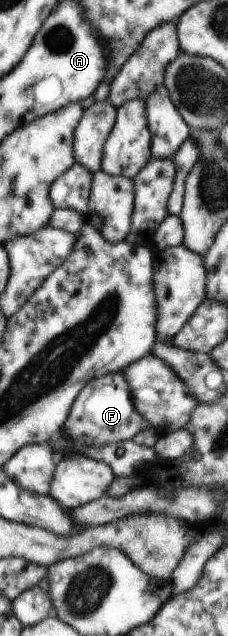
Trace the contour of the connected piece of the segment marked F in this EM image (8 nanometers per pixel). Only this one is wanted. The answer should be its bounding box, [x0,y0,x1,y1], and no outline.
[62,373,151,447]

